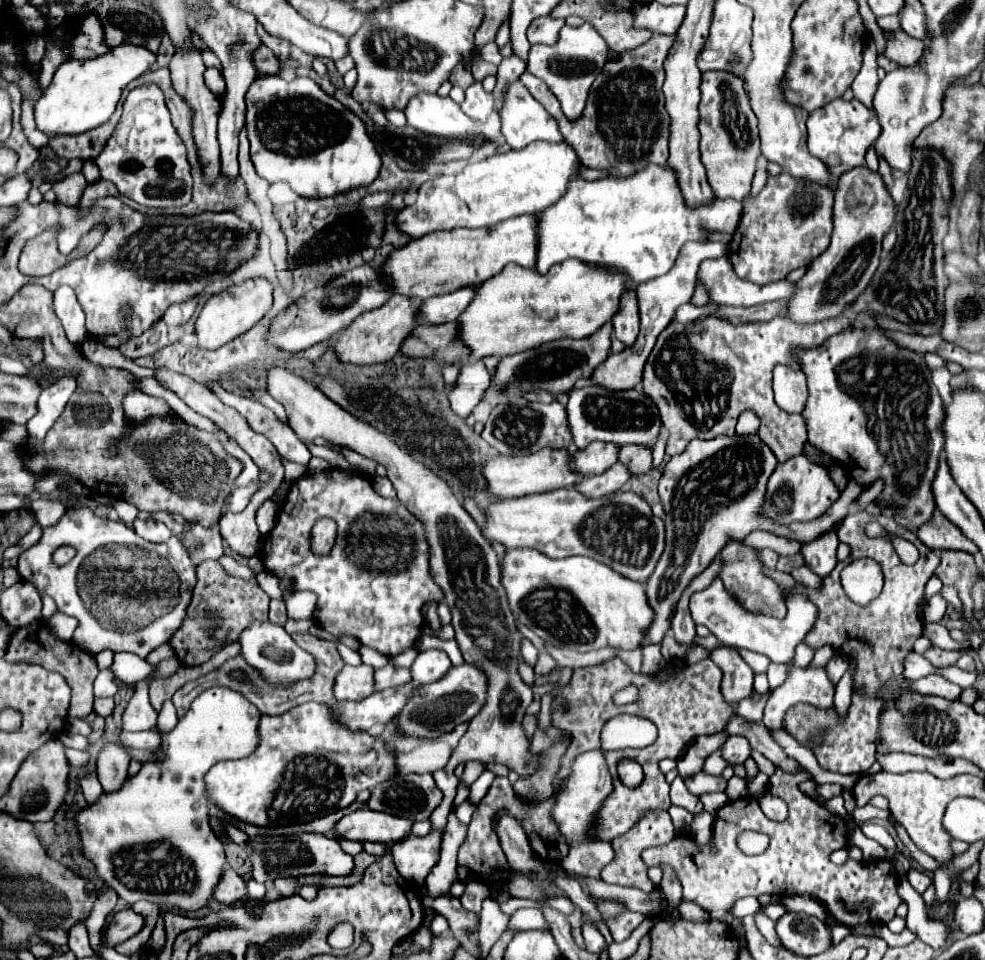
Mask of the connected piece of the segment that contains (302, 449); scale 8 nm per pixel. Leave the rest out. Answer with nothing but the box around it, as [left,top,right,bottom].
[213,386,311,466]

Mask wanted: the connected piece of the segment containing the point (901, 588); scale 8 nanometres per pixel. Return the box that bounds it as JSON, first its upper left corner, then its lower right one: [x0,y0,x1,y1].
[807,510,939,692]

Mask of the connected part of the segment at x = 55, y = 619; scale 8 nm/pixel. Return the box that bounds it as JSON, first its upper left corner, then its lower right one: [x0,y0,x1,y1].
[45,614,77,640]

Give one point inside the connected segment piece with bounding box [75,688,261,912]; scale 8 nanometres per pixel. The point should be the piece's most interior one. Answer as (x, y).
(150, 840)

